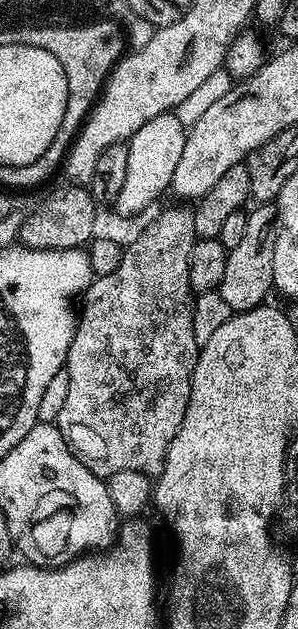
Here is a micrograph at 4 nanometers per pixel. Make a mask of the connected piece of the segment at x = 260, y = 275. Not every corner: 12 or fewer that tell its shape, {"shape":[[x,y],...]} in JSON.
{"shape":[[278,209],[248,212],[218,293],[231,313],[259,308],[274,288]]}

